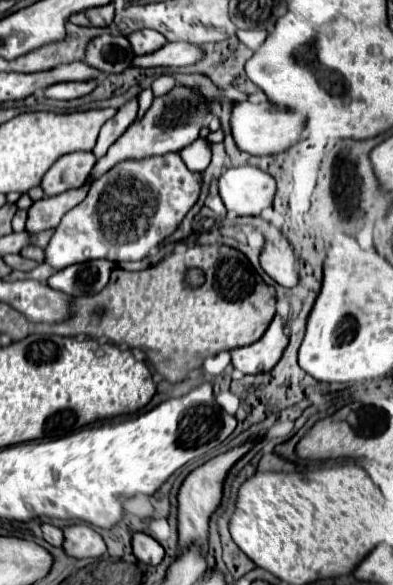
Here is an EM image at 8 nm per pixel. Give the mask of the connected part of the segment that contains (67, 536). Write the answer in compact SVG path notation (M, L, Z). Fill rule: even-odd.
M78 523L78 525L70 525L64 527L64 551L76 559L84 559L84 557L100 557L106 547L104 547L104 539L88 525Z

